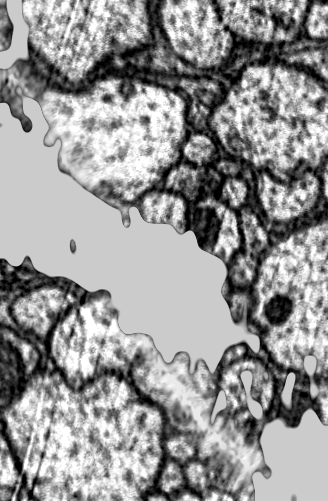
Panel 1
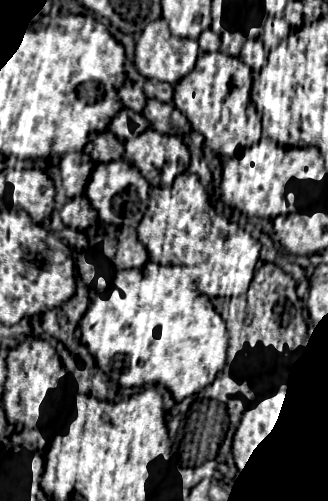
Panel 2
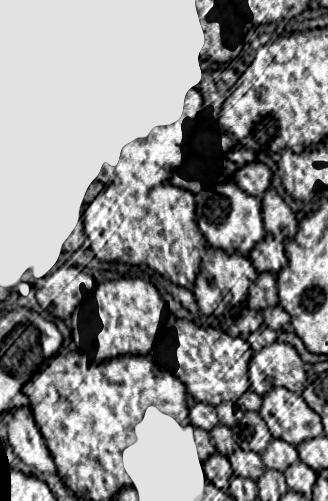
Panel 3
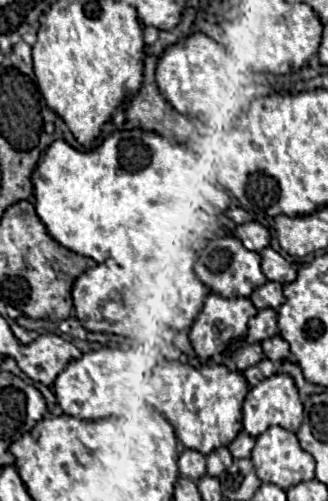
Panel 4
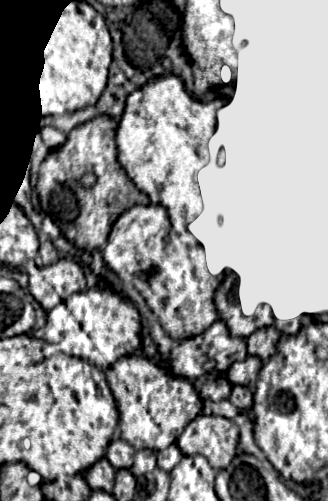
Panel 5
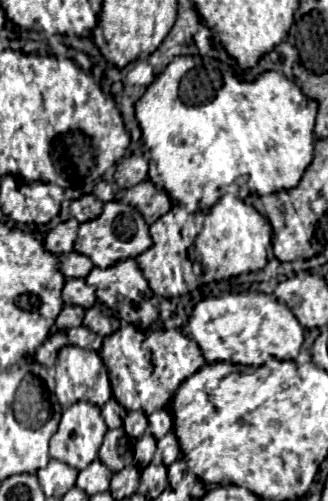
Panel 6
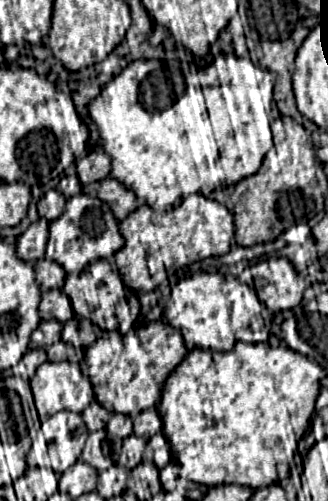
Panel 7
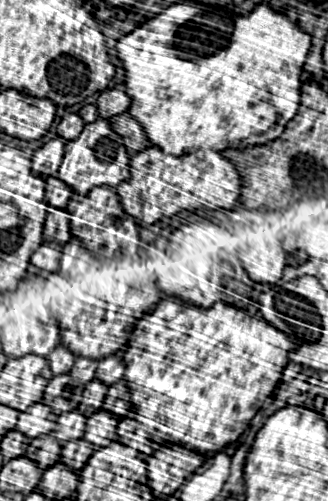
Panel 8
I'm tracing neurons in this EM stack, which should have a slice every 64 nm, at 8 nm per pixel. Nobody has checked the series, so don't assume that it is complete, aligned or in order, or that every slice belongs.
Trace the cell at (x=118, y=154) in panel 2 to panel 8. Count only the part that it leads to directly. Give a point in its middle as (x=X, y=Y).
(x=58, y=194)

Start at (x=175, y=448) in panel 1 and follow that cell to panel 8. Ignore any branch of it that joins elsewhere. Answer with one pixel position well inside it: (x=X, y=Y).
(x=110, y=370)

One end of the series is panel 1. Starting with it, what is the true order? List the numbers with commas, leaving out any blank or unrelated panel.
1, 2, 3, 4, 5, 6, 7, 8

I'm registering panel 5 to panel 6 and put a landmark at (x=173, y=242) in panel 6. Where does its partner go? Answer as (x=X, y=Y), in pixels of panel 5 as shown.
(x=193, y=282)

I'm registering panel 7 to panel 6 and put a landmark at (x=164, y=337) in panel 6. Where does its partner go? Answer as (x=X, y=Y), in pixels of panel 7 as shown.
(x=145, y=335)

